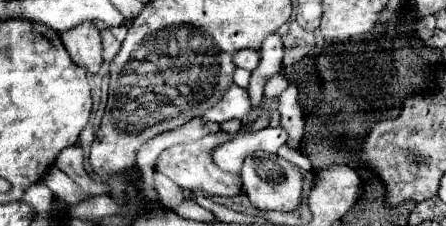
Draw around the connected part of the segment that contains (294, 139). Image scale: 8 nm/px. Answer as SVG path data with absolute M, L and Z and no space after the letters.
M288 85L288 89L280 95L278 101L278 111L282 115L282 127L290 133L288 139L288 147L298 149L302 135L304 135L304 125L306 125L306 117L298 105L298 97L296 97L296 87Z

